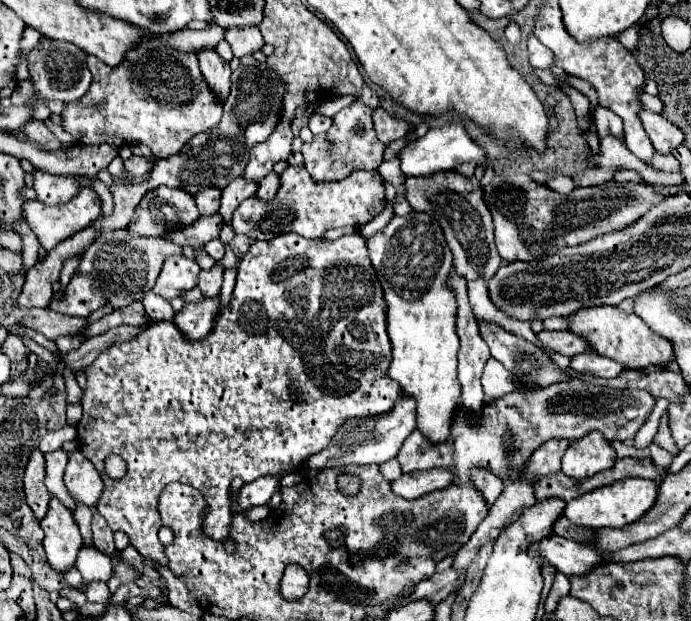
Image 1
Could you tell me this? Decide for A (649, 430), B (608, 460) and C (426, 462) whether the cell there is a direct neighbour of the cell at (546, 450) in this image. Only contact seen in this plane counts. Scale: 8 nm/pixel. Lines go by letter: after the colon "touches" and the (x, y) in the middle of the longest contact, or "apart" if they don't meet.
A: apart
B: touches (564, 453)
C: touches (543, 442)

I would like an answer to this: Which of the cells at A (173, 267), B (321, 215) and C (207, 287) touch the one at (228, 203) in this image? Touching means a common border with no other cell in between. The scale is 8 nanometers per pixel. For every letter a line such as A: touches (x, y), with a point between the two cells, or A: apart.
A: apart
B: touches (238, 205)
C: apart

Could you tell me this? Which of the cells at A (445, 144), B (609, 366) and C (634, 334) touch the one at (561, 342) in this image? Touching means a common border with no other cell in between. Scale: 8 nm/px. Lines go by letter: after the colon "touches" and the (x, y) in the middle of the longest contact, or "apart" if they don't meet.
A: apart
B: touches (581, 352)
C: touches (581, 335)

